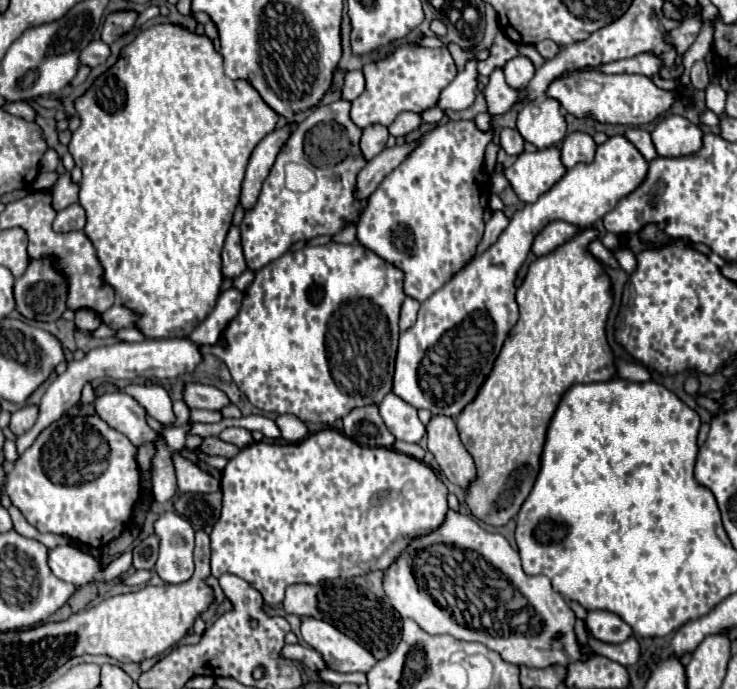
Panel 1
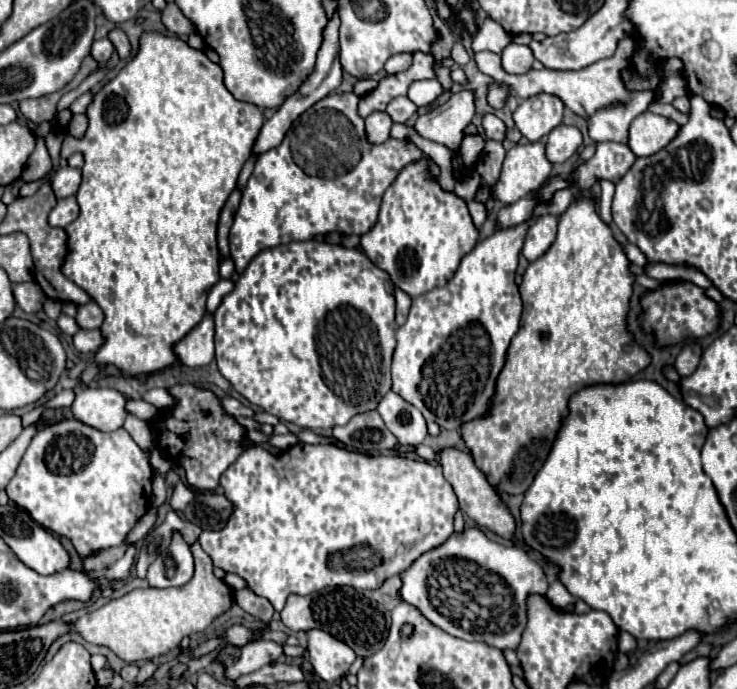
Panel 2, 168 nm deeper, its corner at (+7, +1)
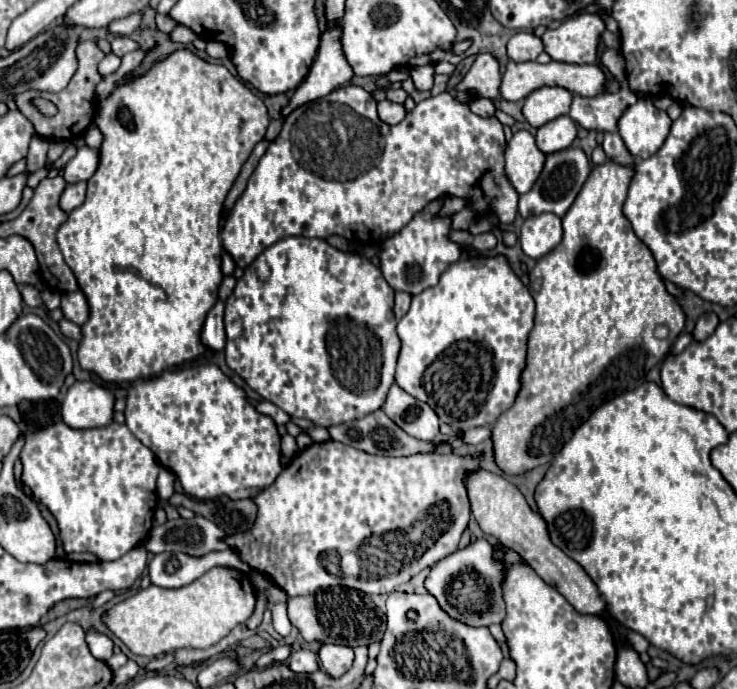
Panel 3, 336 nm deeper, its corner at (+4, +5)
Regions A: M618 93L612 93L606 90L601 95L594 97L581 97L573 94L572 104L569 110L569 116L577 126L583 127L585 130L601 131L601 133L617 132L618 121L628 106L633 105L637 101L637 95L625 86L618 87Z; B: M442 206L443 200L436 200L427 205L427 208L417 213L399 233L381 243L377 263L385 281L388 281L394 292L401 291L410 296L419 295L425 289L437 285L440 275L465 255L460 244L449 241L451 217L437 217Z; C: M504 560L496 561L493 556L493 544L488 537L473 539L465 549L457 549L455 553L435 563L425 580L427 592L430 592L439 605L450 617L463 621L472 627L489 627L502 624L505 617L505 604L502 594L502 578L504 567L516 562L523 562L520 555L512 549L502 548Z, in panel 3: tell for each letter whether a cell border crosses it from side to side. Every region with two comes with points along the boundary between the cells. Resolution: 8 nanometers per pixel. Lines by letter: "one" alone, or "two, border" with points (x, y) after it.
A: one
B: one
C: one

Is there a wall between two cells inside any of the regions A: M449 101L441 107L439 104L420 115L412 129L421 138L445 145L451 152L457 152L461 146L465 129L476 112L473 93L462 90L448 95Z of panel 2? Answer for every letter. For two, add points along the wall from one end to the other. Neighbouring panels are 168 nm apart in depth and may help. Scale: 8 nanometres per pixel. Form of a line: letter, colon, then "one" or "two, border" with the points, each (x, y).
A: one

